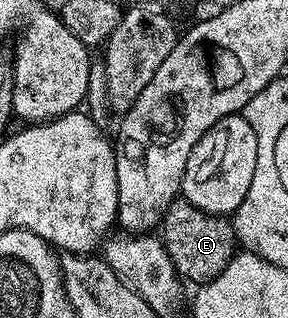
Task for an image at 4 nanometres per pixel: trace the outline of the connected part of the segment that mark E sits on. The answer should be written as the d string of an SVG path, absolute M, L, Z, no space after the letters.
M184 199L172 201L170 207L163 212L162 229L162 243L167 248L169 259L173 259L180 278L187 283L195 281L196 286L204 285L206 281L221 275L221 271L225 271L237 252L234 224L226 216L206 213Z

